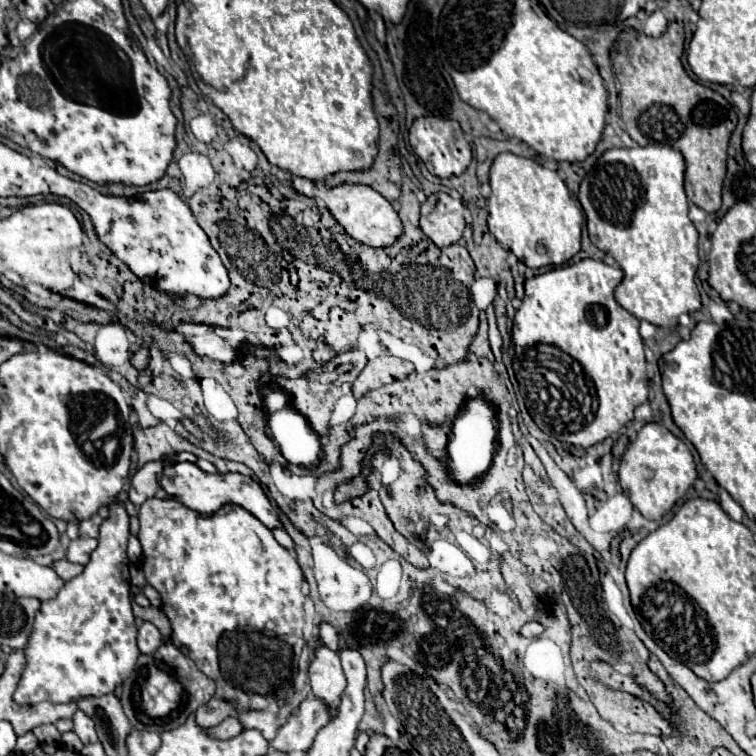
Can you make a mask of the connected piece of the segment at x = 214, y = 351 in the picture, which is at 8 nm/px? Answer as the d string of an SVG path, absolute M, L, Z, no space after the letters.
M205 334L205 336L191 336L191 344L197 354L209 356L221 362L233 362L239 356L239 350L233 350L225 346L225 340L215 336L215 334Z

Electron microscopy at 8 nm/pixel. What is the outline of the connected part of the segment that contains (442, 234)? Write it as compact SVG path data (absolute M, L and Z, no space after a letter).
M447 192L431 194L421 208L421 230L439 248L459 242L465 230L463 204Z

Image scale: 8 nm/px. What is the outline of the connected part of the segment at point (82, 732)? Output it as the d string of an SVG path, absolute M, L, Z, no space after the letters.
M77 710L77 712L73 714L73 722L75 722L75 732L77 732L77 736L81 738L83 744L97 742L95 724L93 724L93 720L91 720L83 710Z

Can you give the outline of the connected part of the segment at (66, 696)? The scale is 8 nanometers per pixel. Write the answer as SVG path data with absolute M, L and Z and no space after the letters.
M115 496L109 504L109 516L101 524L99 546L93 552L83 574L65 582L57 598L43 602L35 616L33 636L25 646L27 668L13 696L17 704L39 704L45 700L69 702L69 700L79 700L81 696L101 696L105 692L113 692L115 686L131 674L137 656L141 652L137 648L137 626L129 602L129 560L125 554L127 538L129 538L129 514L125 510L125 502L119 496Z

